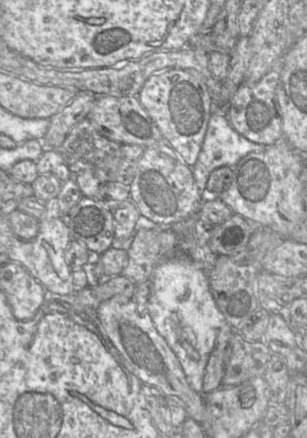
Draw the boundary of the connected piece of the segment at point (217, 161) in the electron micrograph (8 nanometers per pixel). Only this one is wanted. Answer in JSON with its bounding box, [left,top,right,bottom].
[191,108,266,191]

